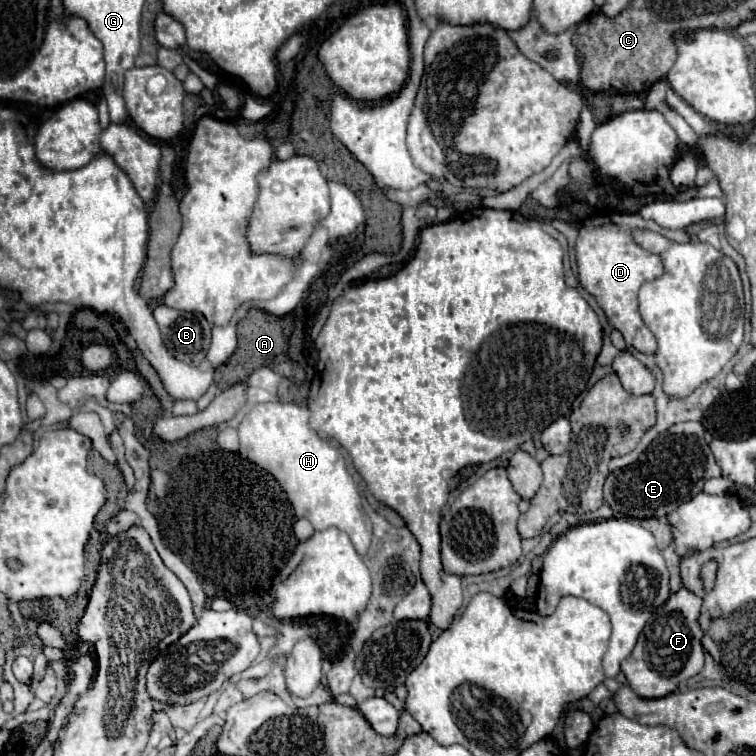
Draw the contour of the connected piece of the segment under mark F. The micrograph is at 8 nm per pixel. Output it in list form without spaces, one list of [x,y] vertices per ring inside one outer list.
[[[682,588],[672,594],[670,600],[658,608],[652,618],[646,622],[642,636],[638,638],[632,654],[622,662],[622,672],[626,674],[628,686],[642,698],[664,698],[672,694],[680,682],[696,676],[704,666],[704,650],[702,650],[702,630],[698,624],[702,600]]]

